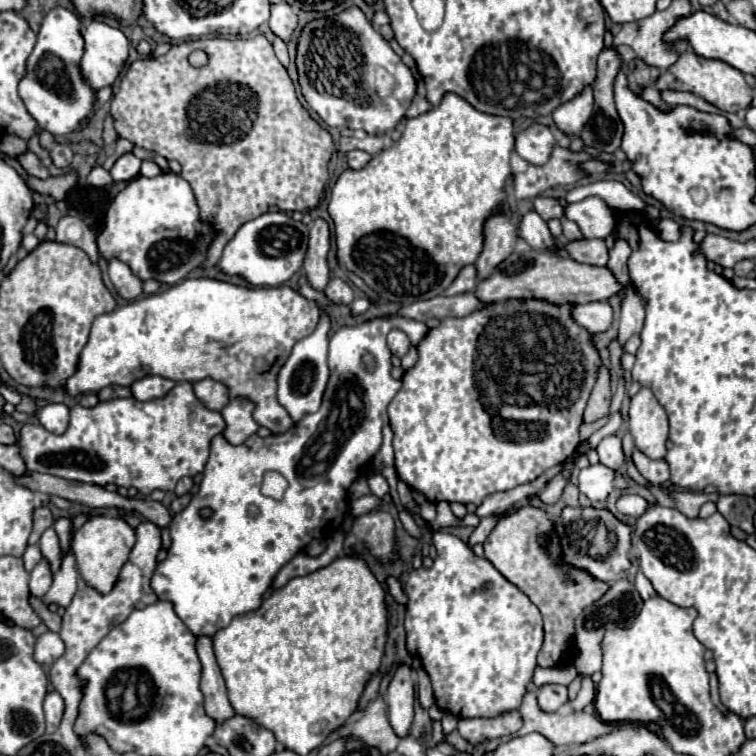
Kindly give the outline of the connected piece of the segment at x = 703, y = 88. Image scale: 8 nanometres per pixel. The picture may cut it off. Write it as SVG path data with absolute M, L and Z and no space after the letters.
M694 52L680 54L678 62L664 70L656 82L656 90L682 90L692 92L706 102L714 104L722 112L740 112L750 108L752 104L752 88L746 84L744 74L736 68L730 68L722 60L702 60L700 56L694 56Z

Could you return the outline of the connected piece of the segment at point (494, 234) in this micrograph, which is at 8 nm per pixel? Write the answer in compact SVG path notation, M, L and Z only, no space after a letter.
M494 214L484 226L484 250L476 260L478 280L486 280L494 268L504 262L516 244L516 226L510 220L510 214Z

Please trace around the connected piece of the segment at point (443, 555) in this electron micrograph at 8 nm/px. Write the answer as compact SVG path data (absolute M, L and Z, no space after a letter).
M398 480L400 504L408 510L414 522L422 530L432 532L432 544L436 546L436 558L430 568L418 568L408 574L406 580L406 650L412 658L418 658L426 670L434 698L440 710L454 714L456 718L494 718L512 710L518 710L536 670L536 656L542 648L542 616L530 598L508 582L486 558L478 558L472 548L458 536L442 530L432 530L420 516L420 504L412 498L406 484Z

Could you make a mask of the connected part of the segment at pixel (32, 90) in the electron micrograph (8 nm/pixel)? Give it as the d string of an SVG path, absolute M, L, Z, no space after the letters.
M66 8L50 10L42 24L32 54L26 60L26 74L20 80L18 92L30 116L40 128L54 136L68 136L94 114L94 90L84 80L80 58L84 54L84 38L80 34L80 20Z

